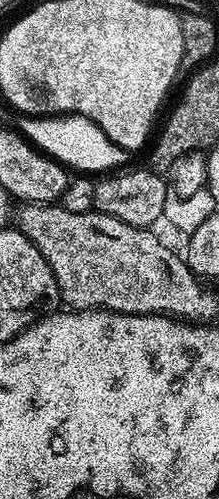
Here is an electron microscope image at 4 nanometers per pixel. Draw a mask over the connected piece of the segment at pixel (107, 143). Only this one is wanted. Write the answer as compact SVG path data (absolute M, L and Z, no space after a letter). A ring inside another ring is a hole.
M51 114L49 116L19 117L19 132L39 151L53 157L65 167L84 174L94 172L112 172L123 167L128 153L126 149L116 146L114 142L94 122L86 116L73 114Z

